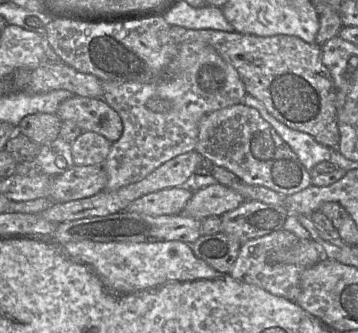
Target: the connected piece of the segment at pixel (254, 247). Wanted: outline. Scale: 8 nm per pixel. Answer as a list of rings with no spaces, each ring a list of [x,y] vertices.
[[[280,229],[270,234],[250,239],[241,244],[240,251],[234,266],[229,273],[234,279],[257,285],[267,292],[296,302],[301,294],[301,274],[306,268],[293,264],[271,264],[268,255],[275,250],[291,247],[300,240],[295,234]]]

